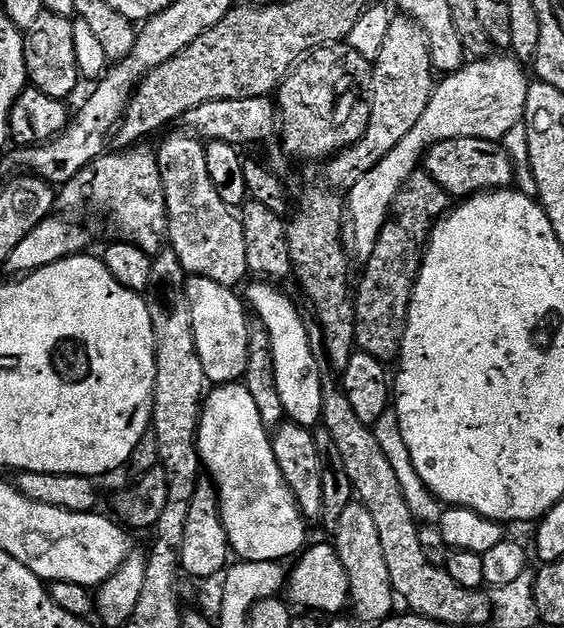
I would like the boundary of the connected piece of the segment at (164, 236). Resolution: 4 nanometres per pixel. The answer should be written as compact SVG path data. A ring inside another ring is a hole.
M142 149L114 153L118 155L103 153L93 159L83 171L76 173L76 177L61 184L56 207L59 212L70 213L66 211L78 211L83 203L114 226L119 240L134 243L153 257L163 250L168 239L165 187L157 154L138 150Z

